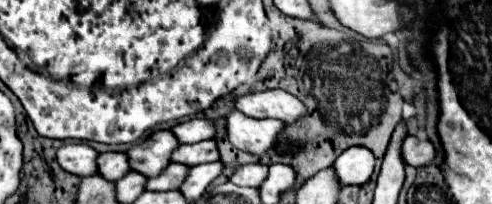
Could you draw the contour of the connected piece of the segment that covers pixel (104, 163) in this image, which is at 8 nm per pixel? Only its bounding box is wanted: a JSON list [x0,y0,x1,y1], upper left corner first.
[98,153,132,181]

